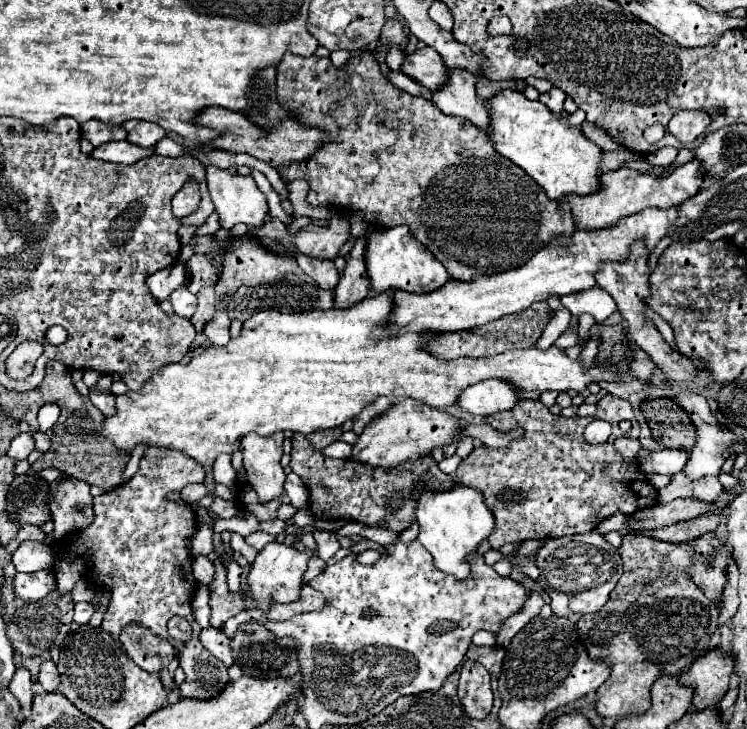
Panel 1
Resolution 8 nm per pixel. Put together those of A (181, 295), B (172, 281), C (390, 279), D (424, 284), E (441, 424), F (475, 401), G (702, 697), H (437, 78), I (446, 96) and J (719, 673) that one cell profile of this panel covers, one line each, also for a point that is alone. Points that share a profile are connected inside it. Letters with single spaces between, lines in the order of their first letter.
A
B
C D
E
F
G J
H
I

